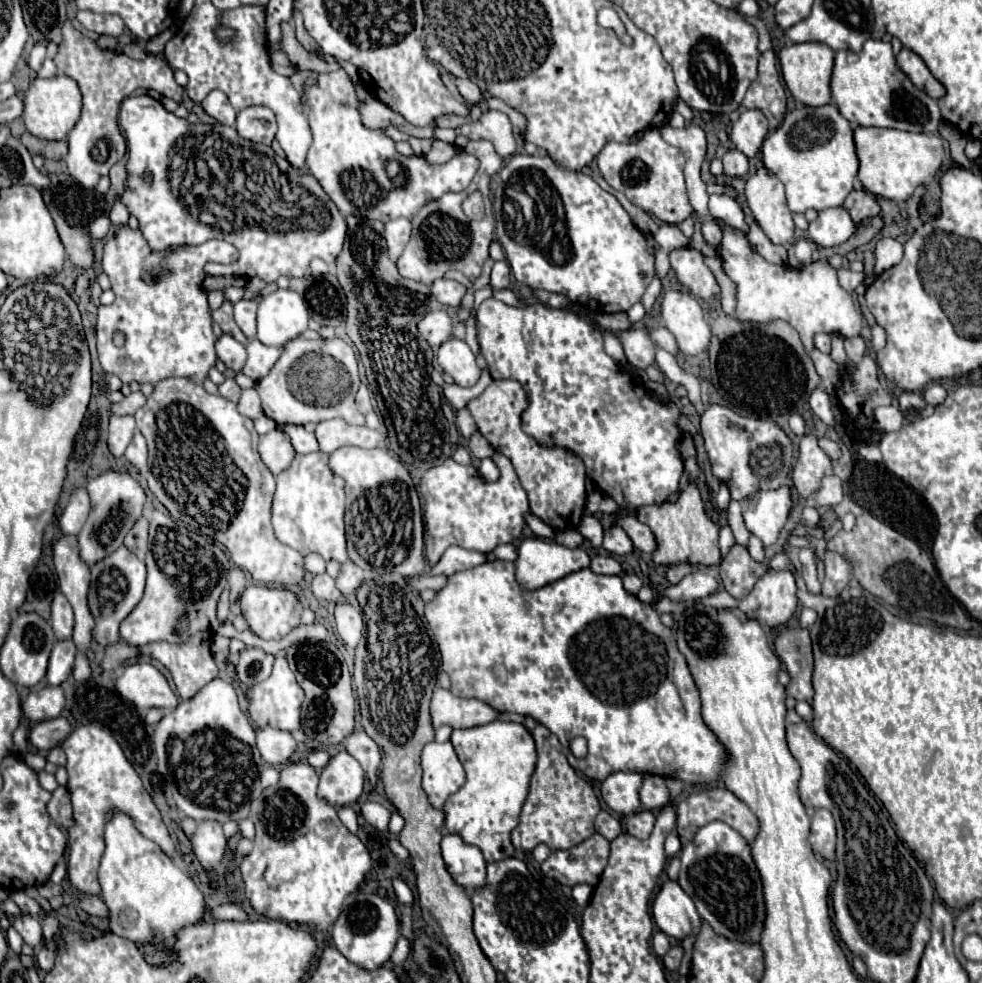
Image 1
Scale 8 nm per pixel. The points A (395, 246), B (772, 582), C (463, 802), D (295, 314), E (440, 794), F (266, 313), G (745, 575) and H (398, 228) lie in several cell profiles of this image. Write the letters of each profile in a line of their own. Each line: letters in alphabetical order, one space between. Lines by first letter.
A H
B
C
D F
E
G

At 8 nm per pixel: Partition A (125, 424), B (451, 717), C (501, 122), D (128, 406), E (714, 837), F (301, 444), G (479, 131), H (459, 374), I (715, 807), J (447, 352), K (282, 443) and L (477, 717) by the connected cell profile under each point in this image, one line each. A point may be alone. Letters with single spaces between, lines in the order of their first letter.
A
B L
C G
D
E
F
H J
I
K

